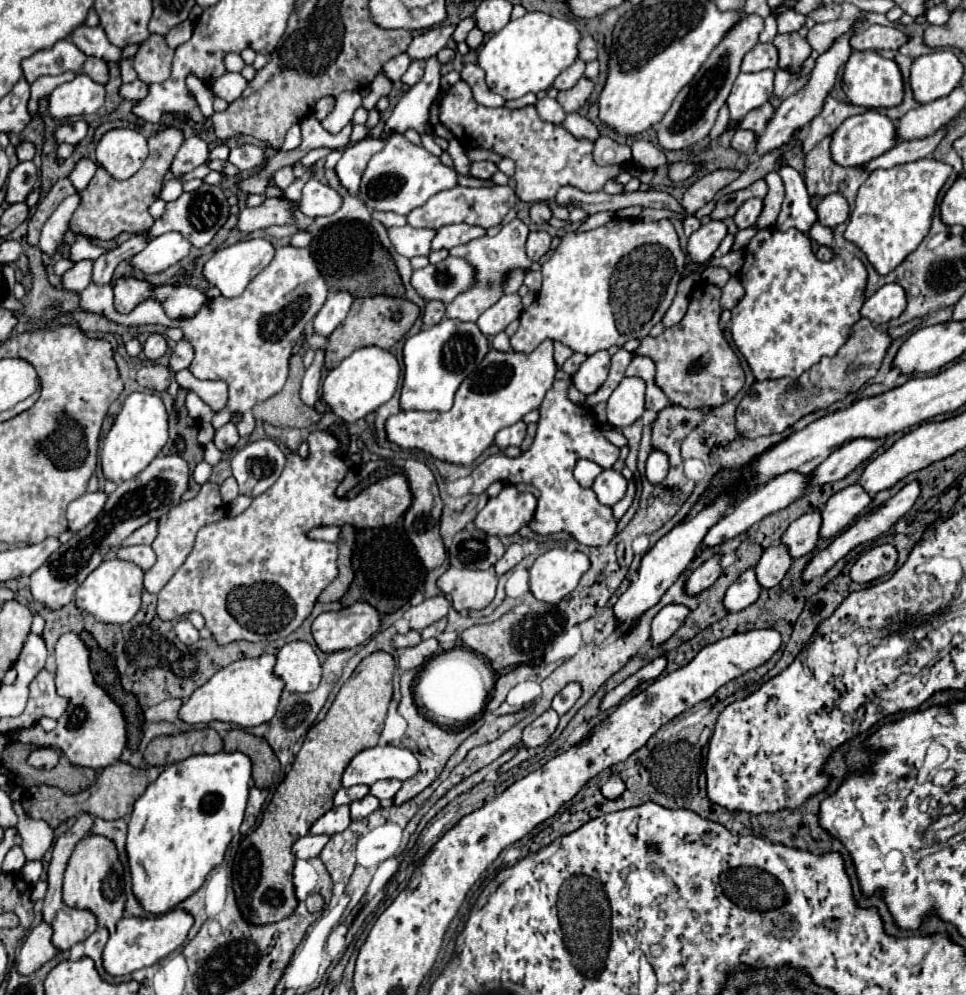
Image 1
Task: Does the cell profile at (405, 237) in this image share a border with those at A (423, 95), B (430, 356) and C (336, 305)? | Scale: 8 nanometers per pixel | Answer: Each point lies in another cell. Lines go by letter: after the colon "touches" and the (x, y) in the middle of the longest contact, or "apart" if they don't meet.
A: apart
B: apart
C: apart

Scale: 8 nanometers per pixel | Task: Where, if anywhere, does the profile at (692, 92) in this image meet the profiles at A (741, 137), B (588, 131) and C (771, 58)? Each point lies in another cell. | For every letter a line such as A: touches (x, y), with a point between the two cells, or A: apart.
A: apart
B: apart
C: touches (745, 55)

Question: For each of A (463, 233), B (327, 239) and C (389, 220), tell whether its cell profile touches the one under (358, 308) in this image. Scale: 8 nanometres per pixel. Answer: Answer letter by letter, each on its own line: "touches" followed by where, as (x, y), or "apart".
A: apart
B: touches (379, 294)
C: apart

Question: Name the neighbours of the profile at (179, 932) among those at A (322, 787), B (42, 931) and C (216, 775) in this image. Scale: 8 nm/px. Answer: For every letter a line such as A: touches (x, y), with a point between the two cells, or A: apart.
A: apart
B: apart
C: touches (164, 912)

